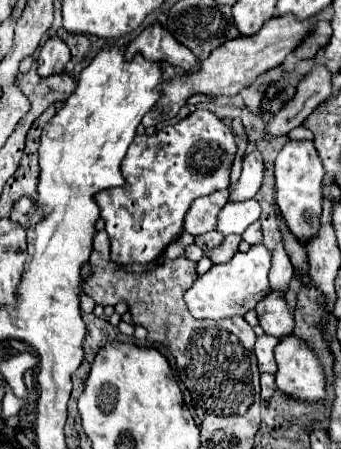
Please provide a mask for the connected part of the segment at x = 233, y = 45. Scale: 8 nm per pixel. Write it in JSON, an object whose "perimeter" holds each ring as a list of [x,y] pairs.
{"perimeter":[[[274,16],[270,18],[262,30],[254,36],[240,36],[236,40],[228,40],[226,44],[222,44],[220,48],[216,48],[206,60],[202,60],[202,68],[196,74],[186,74],[182,78],[176,78],[172,82],[162,84],[162,92],[164,96],[156,102],[156,106],[144,116],[144,124],[160,124],[162,120],[170,120],[174,118],[180,108],[186,104],[186,100],[192,94],[222,94],[222,96],[234,96],[238,94],[242,88],[250,86],[256,76],[264,74],[266,70],[280,66],[284,62],[284,58],[288,54],[294,52],[294,48],[298,46],[298,42],[302,42],[302,36],[306,36],[306,32],[310,32],[310,28],[314,28],[318,20],[294,20],[294,16]]]}

